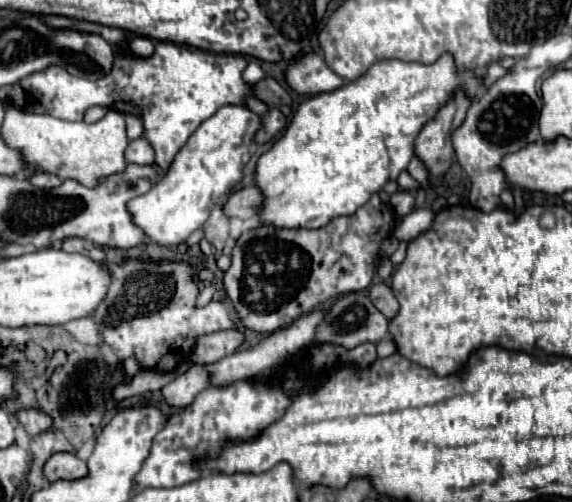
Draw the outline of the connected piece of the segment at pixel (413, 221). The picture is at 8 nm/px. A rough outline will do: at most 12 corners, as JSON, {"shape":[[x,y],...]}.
{"shape":[[417,207],[397,223],[395,237],[411,241],[433,221],[429,207]]}

